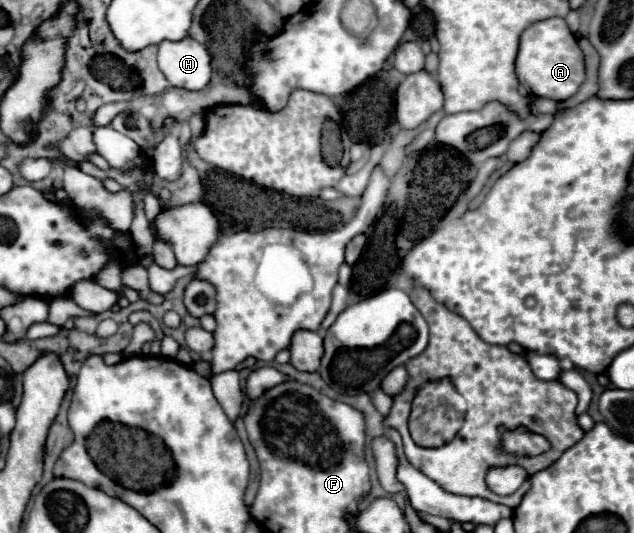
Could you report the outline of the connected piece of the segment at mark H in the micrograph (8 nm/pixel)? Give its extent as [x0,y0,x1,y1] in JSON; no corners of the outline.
[159,38,211,90]

